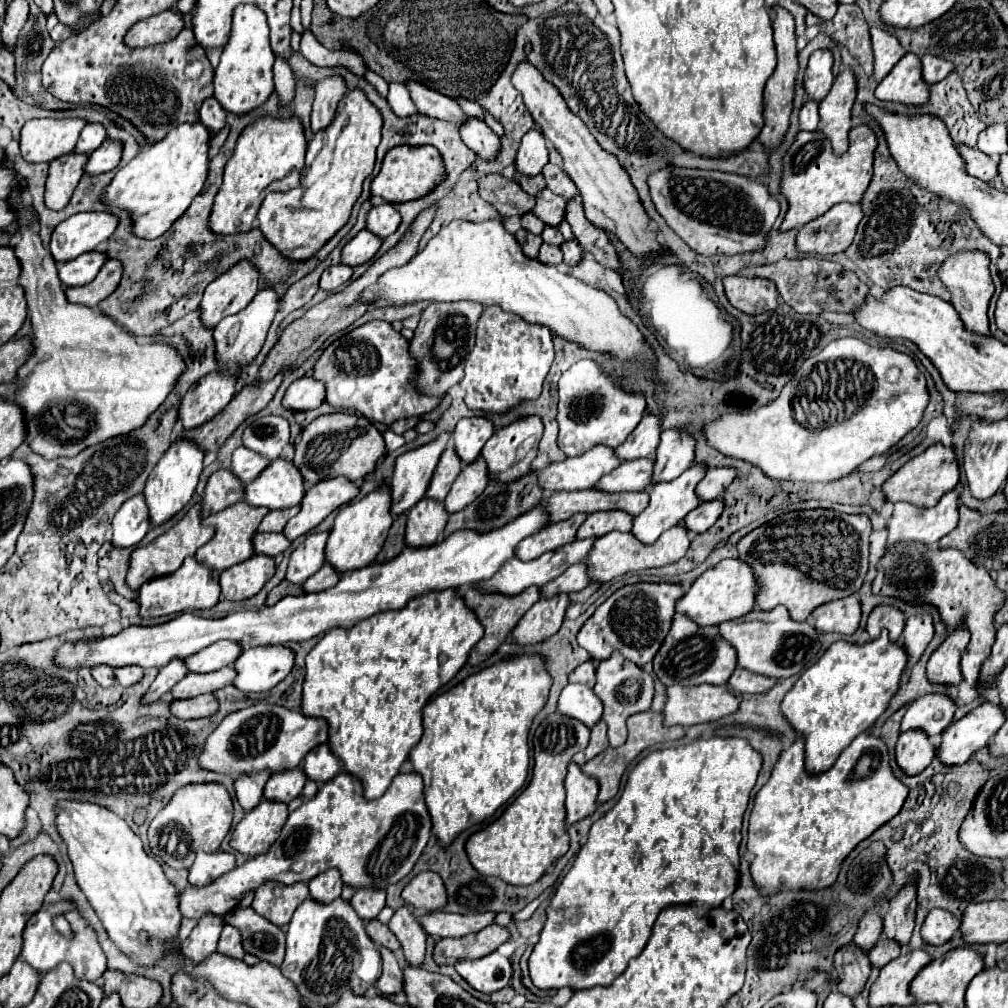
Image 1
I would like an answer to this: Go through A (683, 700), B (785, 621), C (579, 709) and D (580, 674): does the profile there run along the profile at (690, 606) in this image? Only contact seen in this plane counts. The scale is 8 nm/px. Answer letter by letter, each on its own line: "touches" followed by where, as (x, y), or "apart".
A: apart
B: touches (737, 618)
C: apart
D: apart

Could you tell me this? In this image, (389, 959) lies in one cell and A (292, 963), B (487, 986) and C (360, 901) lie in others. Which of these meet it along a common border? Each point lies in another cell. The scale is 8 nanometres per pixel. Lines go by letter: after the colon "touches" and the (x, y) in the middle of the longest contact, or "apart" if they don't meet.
A: touches (381, 965)
B: apart
C: apart

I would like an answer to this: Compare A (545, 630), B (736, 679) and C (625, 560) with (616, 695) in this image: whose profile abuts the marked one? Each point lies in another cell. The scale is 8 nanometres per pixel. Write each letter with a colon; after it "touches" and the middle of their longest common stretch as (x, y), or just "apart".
A: apart
B: apart
C: apart

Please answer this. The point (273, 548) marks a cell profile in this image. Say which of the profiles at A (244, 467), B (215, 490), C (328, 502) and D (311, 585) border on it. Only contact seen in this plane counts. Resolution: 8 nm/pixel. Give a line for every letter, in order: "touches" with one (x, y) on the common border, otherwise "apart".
A: apart
B: apart
C: touches (286, 537)
D: apart

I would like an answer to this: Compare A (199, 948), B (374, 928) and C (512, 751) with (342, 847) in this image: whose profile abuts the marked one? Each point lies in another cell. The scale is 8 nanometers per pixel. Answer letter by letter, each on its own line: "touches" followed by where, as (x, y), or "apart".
A: touches (211, 913)
B: apart
C: touches (425, 802)

